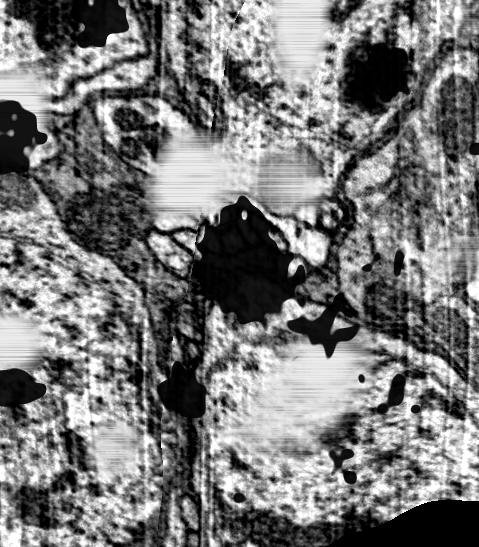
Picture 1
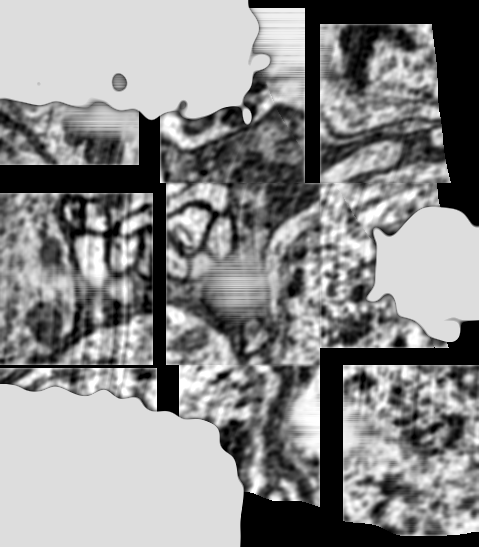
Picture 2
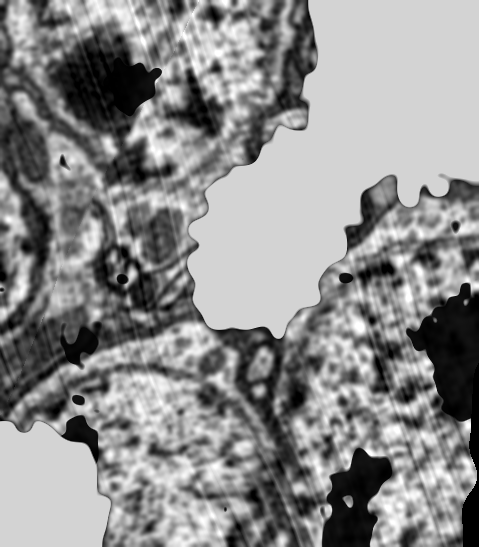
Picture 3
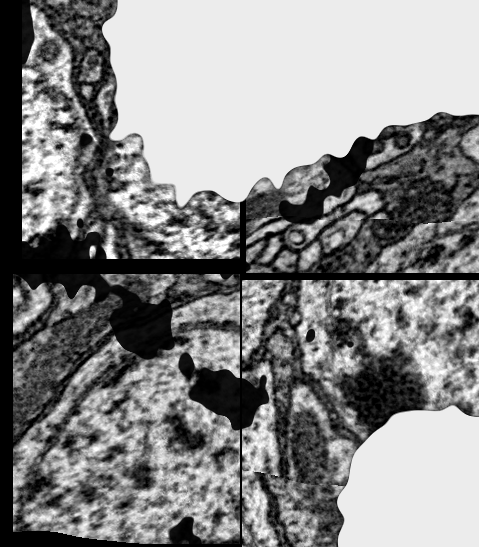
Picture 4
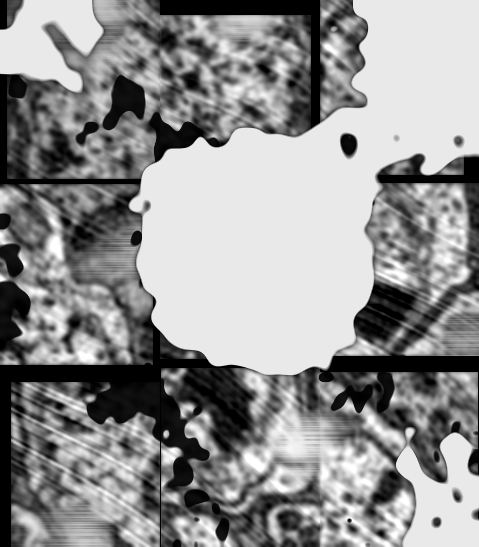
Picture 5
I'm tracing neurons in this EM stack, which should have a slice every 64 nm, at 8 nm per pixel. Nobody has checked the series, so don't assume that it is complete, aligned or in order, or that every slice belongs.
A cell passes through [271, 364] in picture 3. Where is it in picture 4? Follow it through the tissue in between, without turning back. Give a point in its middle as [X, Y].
[91, 68]

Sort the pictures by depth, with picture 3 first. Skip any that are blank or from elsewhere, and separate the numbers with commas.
3, 4, 1, 5, 2

